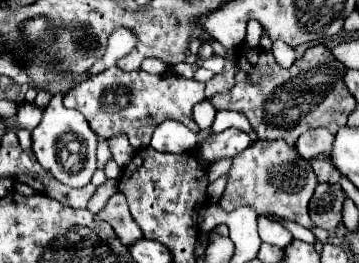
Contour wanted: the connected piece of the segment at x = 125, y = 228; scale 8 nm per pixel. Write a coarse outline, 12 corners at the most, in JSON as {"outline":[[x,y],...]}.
{"outline":[[115,193],[101,219],[127,247],[143,237],[123,193]]}

